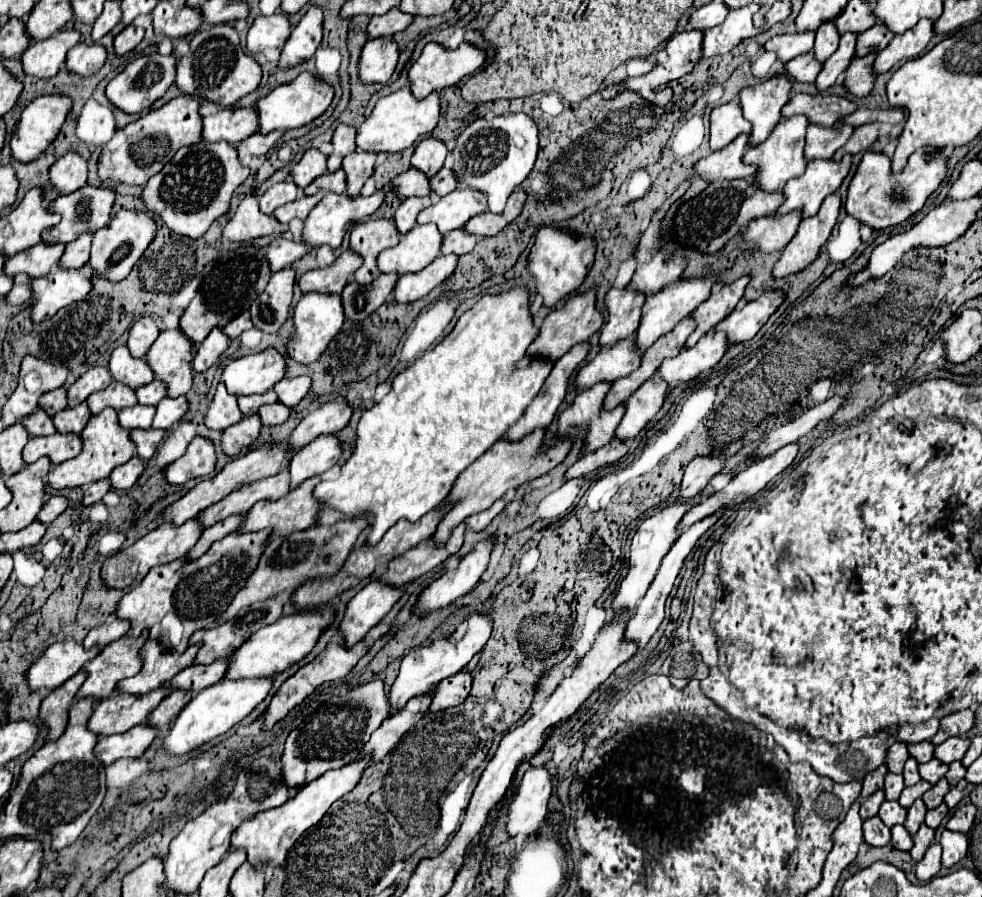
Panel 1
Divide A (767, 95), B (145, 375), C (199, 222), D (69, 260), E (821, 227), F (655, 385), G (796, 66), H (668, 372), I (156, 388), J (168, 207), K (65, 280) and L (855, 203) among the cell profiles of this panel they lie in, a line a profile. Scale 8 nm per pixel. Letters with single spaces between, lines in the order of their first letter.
A
B
C J
D
E
F
G
H
I
K
L

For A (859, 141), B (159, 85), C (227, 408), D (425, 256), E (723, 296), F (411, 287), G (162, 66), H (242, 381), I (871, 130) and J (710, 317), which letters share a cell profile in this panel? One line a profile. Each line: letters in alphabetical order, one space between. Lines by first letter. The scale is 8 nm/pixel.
A I
B G
C
D
E J
F
H

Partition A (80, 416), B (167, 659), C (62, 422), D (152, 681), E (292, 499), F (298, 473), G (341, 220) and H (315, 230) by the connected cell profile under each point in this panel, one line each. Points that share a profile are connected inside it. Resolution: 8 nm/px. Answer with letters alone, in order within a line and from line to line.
A C
B D
E
F
G H

